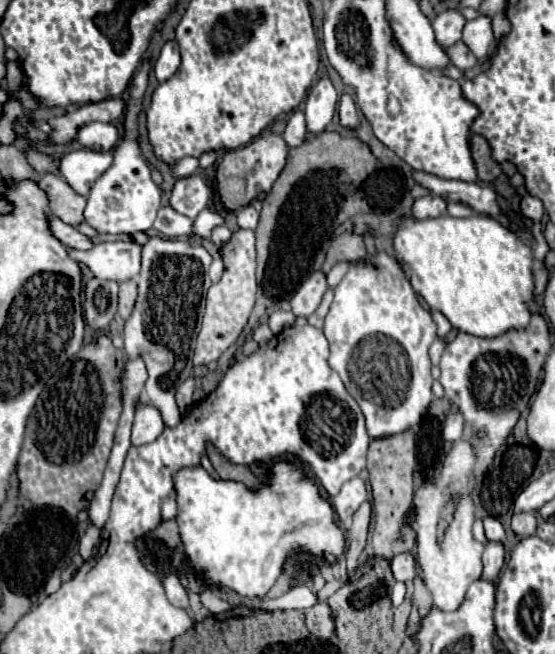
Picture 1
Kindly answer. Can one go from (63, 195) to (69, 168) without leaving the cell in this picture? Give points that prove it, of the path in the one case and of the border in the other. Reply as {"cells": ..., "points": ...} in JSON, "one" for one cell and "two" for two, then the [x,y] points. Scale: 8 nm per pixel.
{"cells":"two","points":[[59,173],[64,177],[65,183],[68,183],[69,187],[72,188],[72,190],[76,192],[77,195],[87,197]]}

